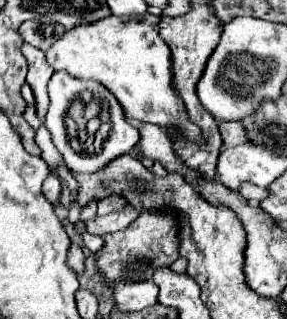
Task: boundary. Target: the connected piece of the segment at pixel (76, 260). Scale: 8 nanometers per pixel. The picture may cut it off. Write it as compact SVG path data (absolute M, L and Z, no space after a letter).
M72 245L72 249L70 249L70 267L72 267L78 275L80 275L82 269L84 269L84 255L82 255L82 251L80 251L78 245Z

